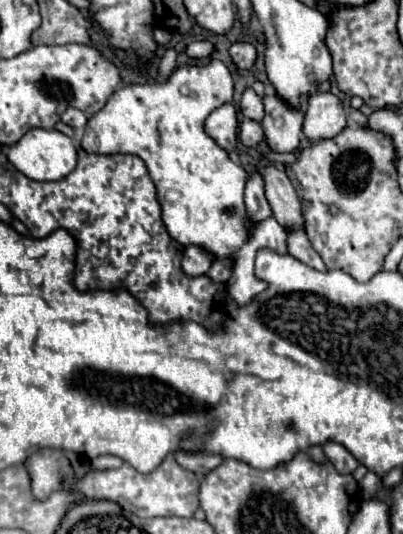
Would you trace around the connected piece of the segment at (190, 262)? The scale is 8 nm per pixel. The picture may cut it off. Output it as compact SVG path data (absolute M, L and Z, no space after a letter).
M188 246L184 250L184 256L182 256L182 272L190 278L198 278L202 274L206 274L206 270L210 268L212 264L212 256L206 254L202 248L198 246Z

